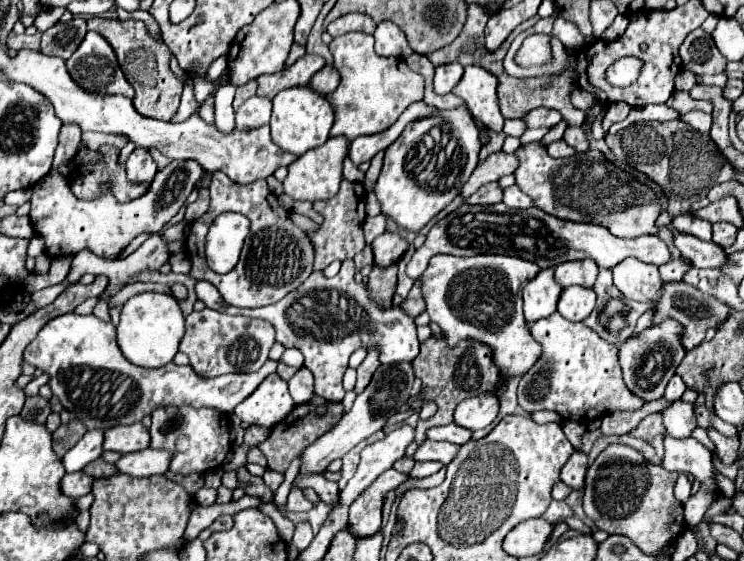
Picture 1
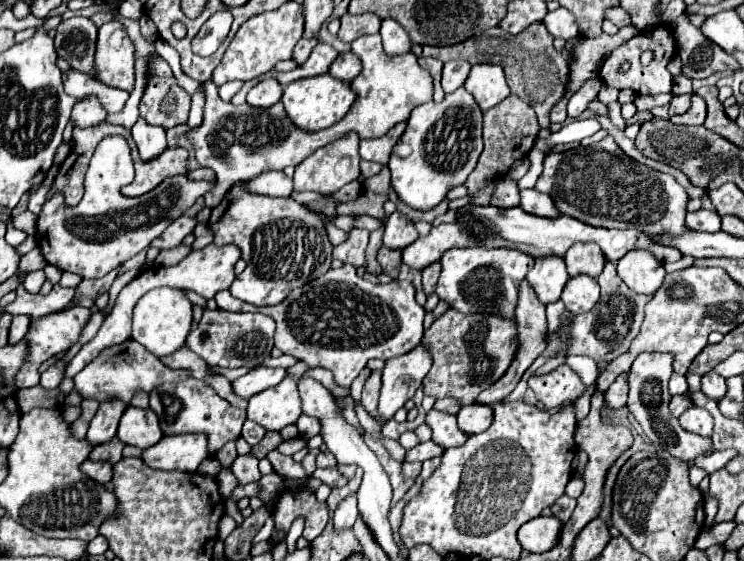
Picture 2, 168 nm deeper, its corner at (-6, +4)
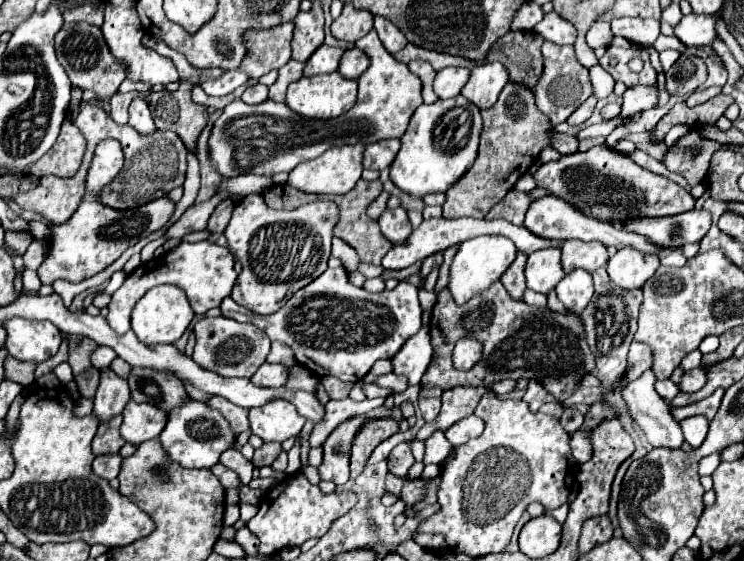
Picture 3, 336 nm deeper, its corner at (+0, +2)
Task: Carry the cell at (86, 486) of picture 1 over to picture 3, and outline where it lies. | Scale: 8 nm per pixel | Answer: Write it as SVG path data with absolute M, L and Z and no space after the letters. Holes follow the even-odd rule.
M98 455L92 463L94 473L98 473L104 479L114 479L120 473L120 465L122 465L122 457L120 455Z

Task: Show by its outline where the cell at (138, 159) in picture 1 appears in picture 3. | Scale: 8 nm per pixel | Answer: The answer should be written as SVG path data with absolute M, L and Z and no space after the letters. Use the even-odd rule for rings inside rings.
M136 97L130 103L130 121L128 121L134 129L138 129L142 135L150 135L154 133L156 125L152 119L152 113L148 109L148 103L144 97Z

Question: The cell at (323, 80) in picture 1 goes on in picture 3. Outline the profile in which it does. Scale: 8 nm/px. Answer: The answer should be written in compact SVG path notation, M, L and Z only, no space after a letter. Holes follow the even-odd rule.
M352 47L344 51L338 71L348 79L358 79L368 67L370 67L370 59L366 57L366 53L362 53L358 47Z

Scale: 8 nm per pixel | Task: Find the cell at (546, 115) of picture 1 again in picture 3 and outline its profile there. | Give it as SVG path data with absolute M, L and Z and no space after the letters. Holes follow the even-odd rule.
M544 41L542 45L542 57L544 57L544 71L538 79L538 85L534 87L536 105L542 113L546 113L552 121L552 125L558 125L566 121L590 95L594 95L588 71L576 61L572 45L556 45L552 41Z

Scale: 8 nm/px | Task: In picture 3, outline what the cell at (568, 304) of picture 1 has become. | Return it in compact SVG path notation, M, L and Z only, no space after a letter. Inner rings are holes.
M574 269L556 285L558 299L570 313L582 313L594 295L592 275L584 269Z

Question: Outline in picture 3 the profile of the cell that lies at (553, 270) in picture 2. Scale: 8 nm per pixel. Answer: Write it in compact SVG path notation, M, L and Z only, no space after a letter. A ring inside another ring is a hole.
M558 247L540 249L540 251L534 251L532 255L528 255L526 281L528 281L530 289L546 295L550 289L556 287L556 283L564 275L566 273L562 271L562 265L560 265L560 249Z

